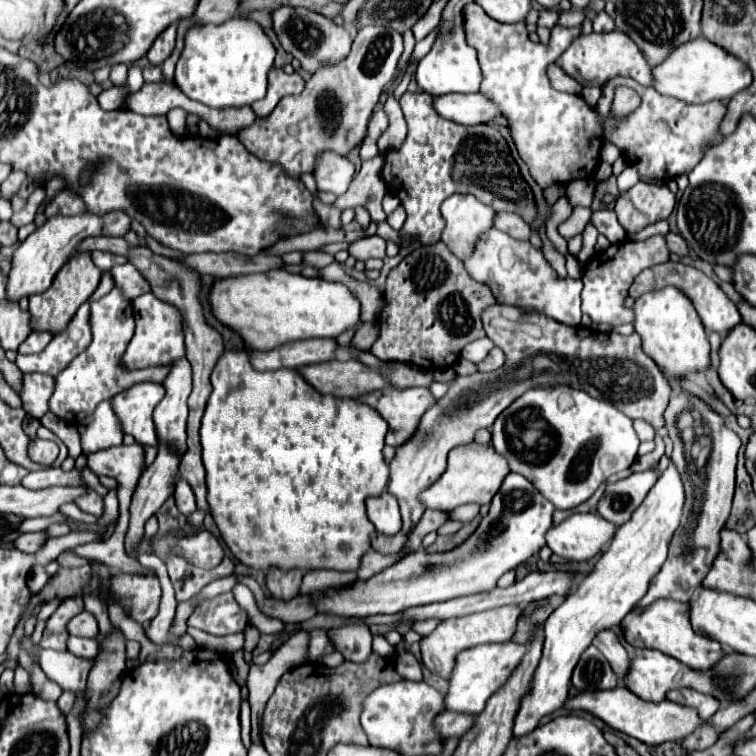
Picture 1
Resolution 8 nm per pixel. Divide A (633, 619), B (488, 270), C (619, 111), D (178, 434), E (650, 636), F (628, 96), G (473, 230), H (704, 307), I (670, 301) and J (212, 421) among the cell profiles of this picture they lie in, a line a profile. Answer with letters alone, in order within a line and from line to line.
A E
B
C F
D
G
H
I
J

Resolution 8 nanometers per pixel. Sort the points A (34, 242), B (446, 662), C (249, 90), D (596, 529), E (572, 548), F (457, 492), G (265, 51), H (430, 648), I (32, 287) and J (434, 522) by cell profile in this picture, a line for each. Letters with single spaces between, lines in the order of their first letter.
A I
B H
C G
D E
F
J

